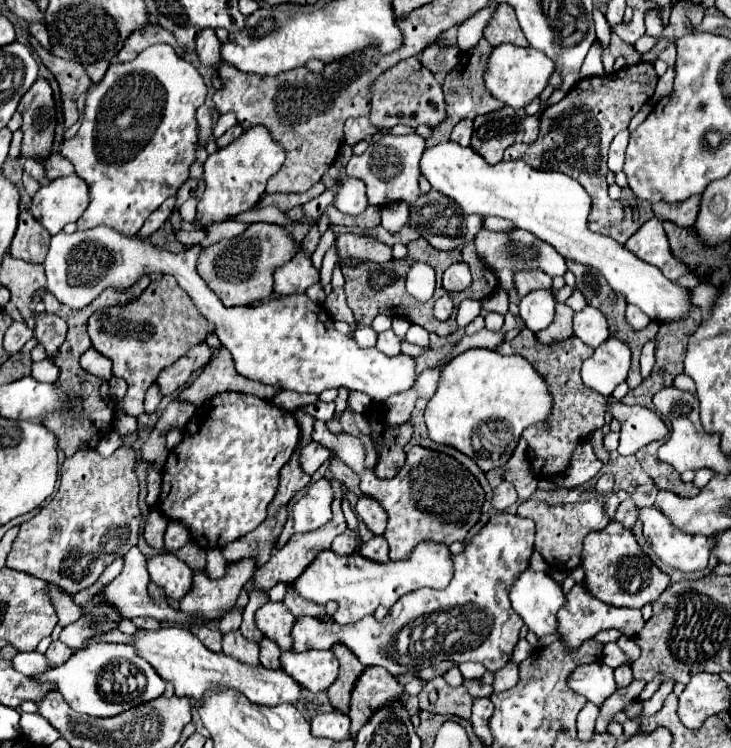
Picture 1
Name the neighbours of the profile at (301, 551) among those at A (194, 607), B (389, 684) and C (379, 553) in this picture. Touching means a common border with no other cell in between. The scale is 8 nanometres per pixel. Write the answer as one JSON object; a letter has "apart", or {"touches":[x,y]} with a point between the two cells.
{"A":{"touches":[249,578]},"B":"apart","C":"apart"}

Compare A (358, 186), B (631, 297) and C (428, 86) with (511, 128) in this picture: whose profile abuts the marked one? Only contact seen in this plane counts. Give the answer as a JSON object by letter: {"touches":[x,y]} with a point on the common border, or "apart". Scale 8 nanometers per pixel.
{"A":"apart","B":{"touches":[483,156]},"C":"apart"}

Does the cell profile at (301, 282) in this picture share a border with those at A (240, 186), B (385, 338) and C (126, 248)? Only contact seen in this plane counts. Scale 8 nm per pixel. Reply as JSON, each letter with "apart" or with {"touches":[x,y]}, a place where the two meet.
{"A":"apart","B":"apart","C":{"touches":[289,295]}}

